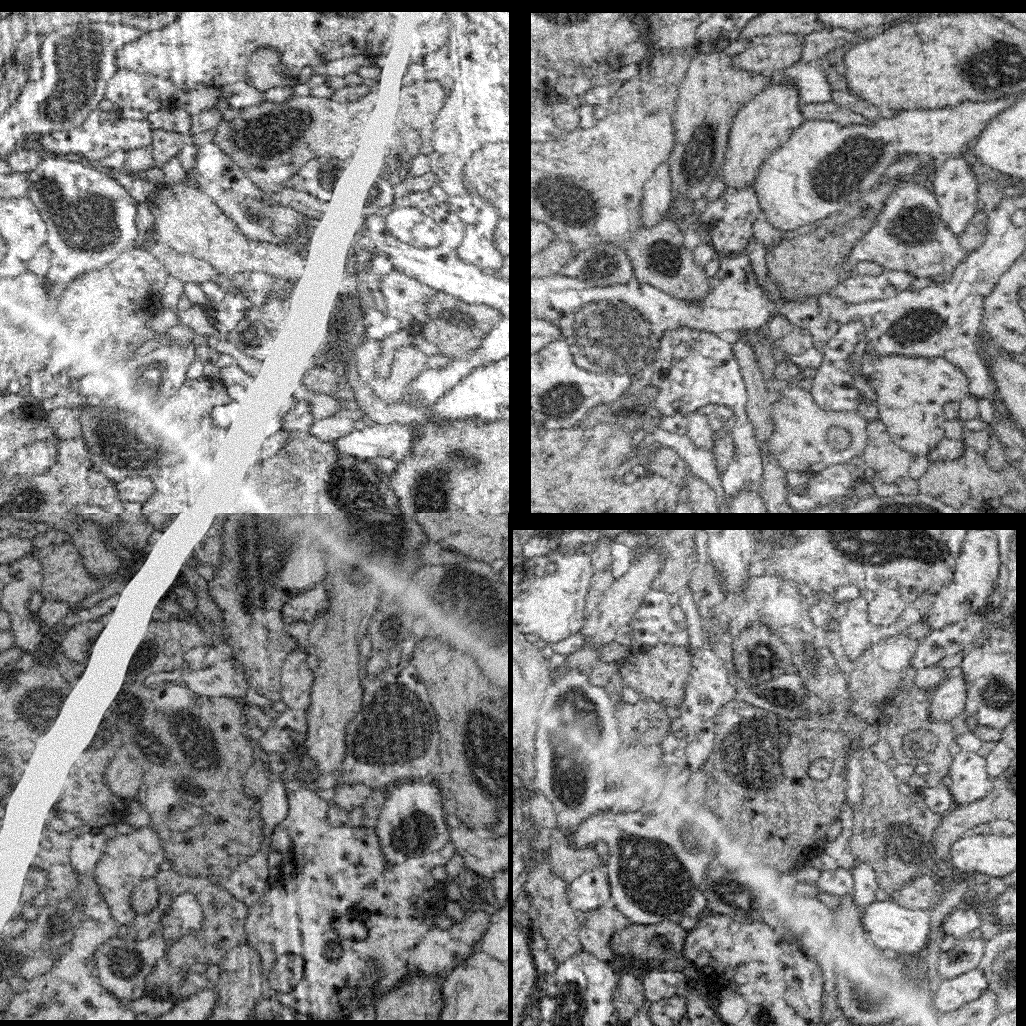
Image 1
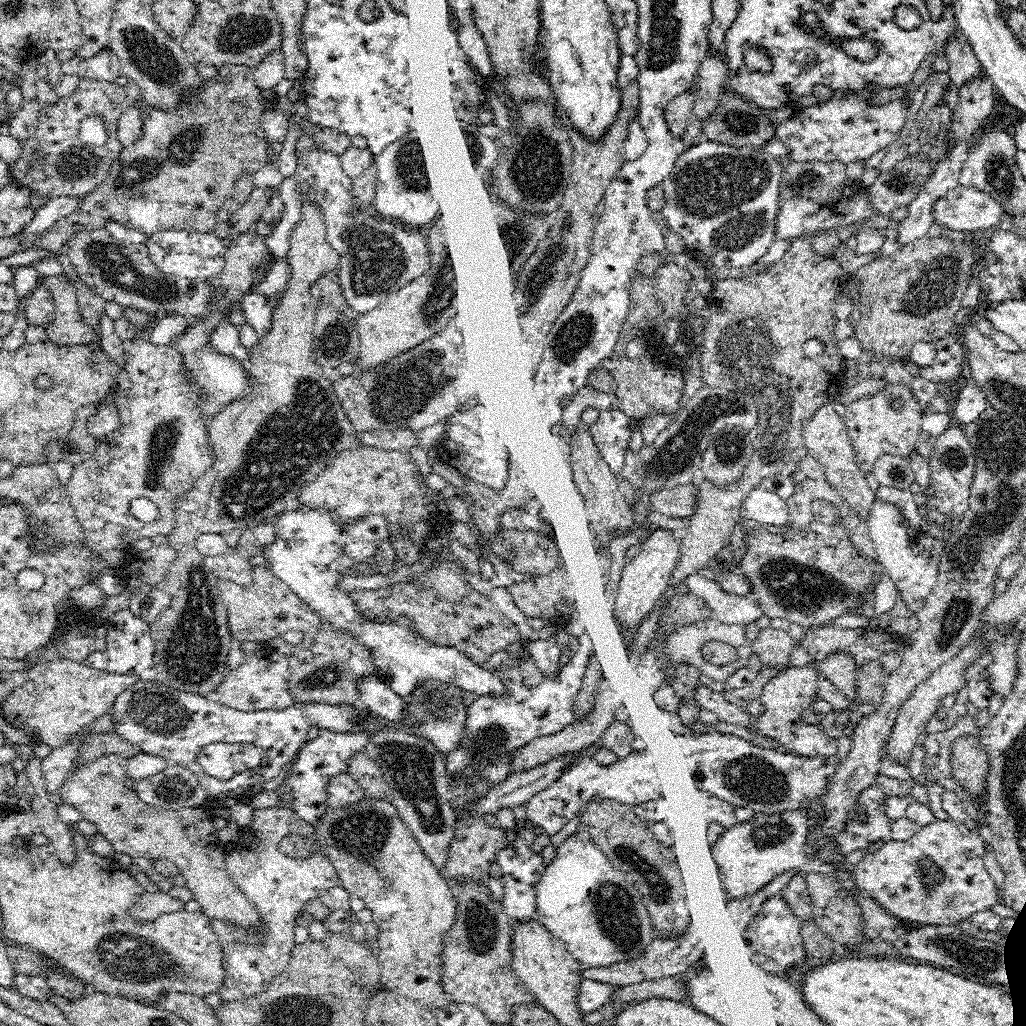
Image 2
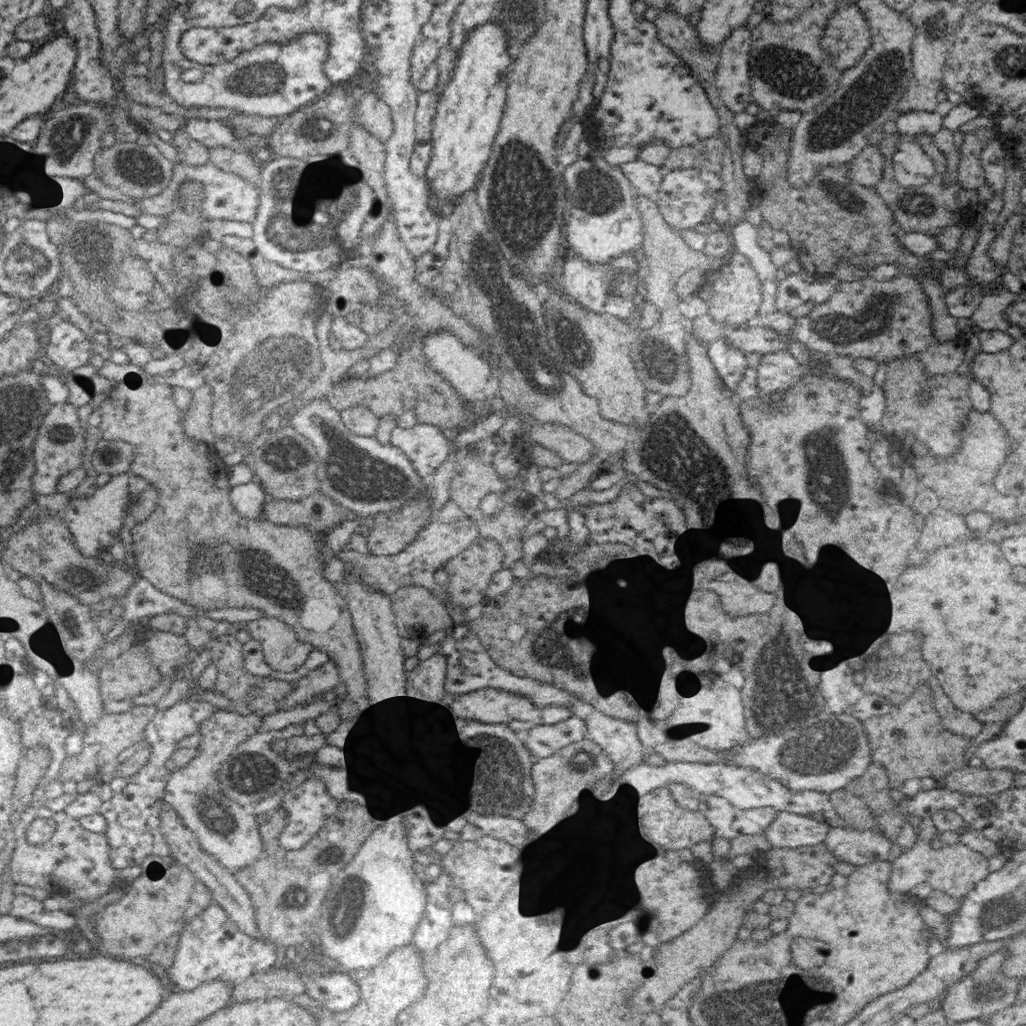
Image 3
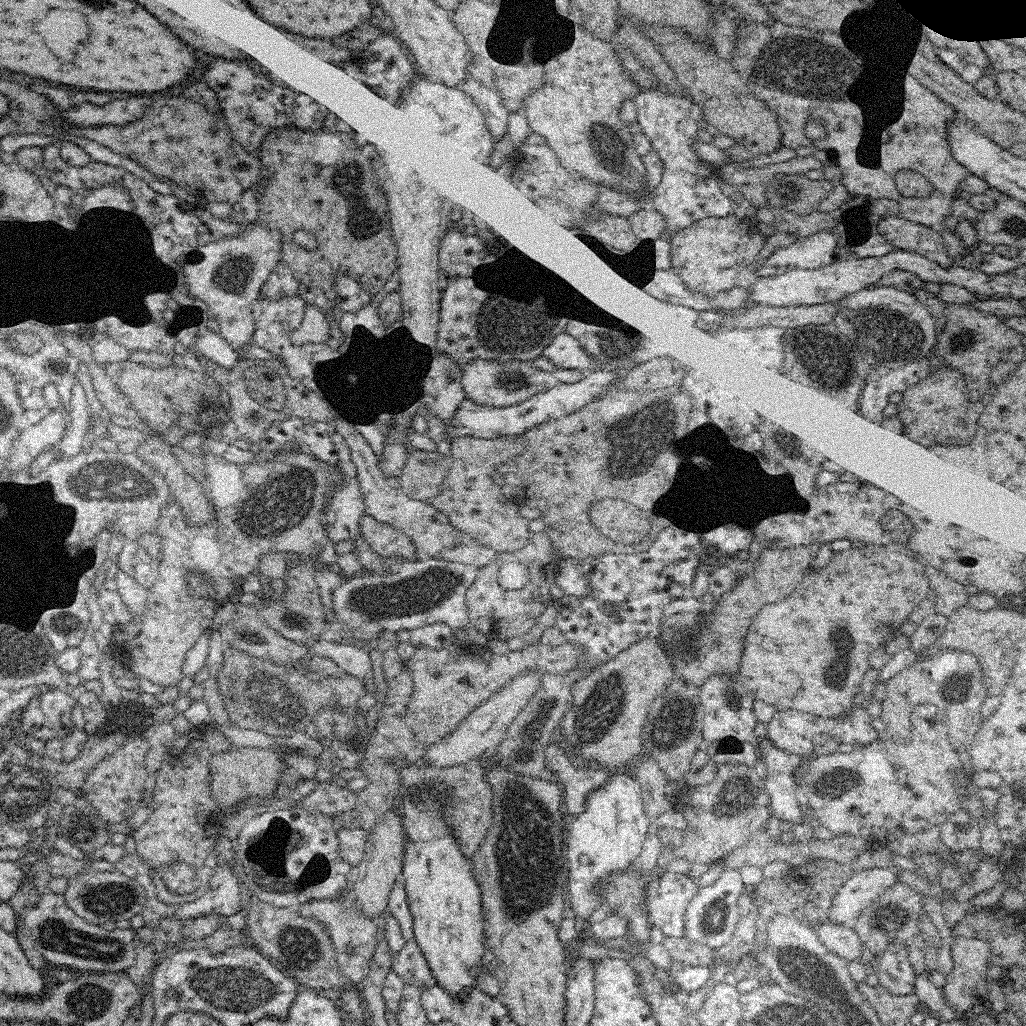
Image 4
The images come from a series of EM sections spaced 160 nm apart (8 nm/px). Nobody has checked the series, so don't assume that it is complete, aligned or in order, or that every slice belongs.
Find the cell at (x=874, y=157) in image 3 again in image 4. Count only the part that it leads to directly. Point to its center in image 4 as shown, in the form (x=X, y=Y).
(x=842, y=941)

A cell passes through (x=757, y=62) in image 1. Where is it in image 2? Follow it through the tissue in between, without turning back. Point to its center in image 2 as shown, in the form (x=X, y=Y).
(x=537, y=1025)

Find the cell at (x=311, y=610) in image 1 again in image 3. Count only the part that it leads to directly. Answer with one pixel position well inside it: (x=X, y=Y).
(x=777, y=372)

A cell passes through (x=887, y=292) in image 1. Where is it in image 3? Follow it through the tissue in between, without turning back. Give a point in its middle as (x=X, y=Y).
(x=307, y=806)

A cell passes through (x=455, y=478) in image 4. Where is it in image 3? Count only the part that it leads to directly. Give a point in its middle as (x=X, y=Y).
(x=470, y=573)

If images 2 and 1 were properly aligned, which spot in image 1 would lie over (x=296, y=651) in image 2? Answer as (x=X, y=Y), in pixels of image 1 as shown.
(x=443, y=349)

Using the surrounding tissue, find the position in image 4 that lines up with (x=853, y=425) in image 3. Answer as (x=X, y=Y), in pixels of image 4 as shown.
(x=860, y=684)

